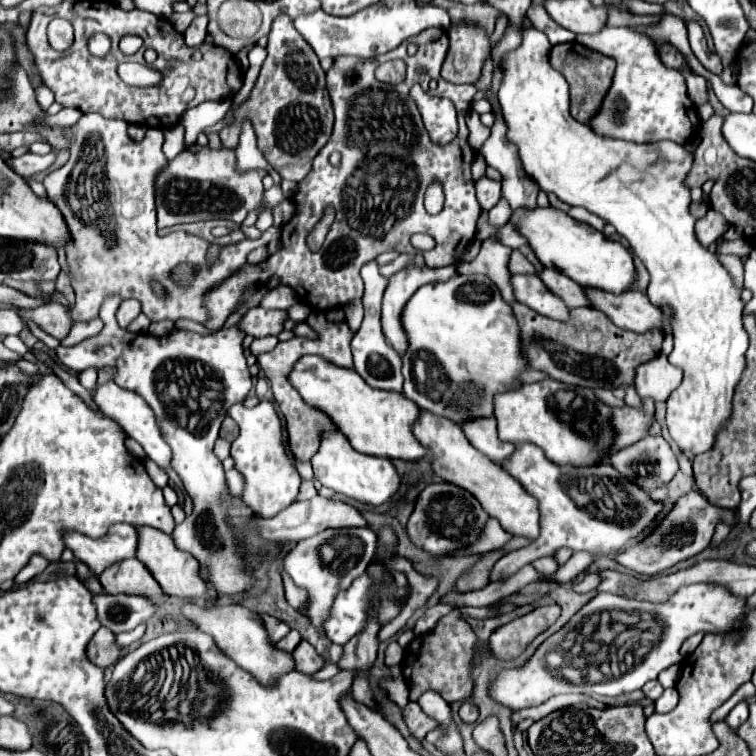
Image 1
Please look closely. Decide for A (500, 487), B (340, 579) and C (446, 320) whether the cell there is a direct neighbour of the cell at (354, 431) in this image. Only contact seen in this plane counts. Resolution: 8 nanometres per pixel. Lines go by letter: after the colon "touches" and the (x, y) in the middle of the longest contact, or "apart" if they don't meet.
A: touches (417, 438)
B: apart
C: touches (412, 400)

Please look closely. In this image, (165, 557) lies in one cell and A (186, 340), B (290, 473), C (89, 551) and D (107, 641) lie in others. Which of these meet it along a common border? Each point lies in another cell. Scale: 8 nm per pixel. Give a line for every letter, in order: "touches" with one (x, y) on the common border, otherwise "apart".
A: touches (183, 550)
B: apart
C: touches (138, 542)
D: apart

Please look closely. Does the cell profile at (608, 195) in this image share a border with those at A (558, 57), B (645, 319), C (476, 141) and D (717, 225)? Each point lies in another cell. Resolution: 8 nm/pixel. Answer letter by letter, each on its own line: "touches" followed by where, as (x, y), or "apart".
A: touches (568, 88)
B: touches (652, 302)
C: apart
D: touches (696, 236)

